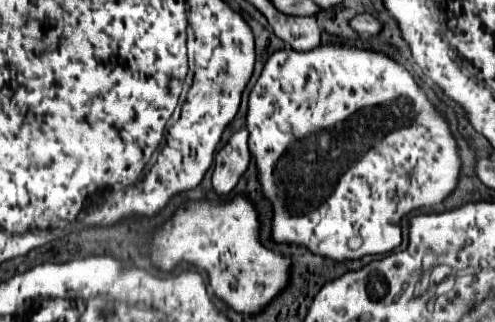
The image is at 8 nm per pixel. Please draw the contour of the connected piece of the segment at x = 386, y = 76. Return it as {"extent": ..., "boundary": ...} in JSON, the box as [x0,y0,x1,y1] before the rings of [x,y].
{"extent":[247,45,459,261],"boundary":[[[321,45],[313,51],[299,53],[293,49],[275,51],[257,79],[251,95],[249,95],[249,111],[247,111],[247,131],[249,131],[249,149],[257,159],[259,181],[263,185],[263,195],[271,201],[273,207],[273,239],[277,243],[297,243],[309,247],[313,253],[329,257],[333,261],[343,259],[361,259],[365,255],[381,255],[401,245],[401,229],[399,221],[409,211],[417,207],[429,207],[441,203],[455,187],[459,179],[459,155],[455,139],[449,131],[447,121],[441,113],[429,103],[423,89],[417,87],[411,73],[405,71],[399,63],[391,61],[383,53],[341,47],[341,45]]]}

